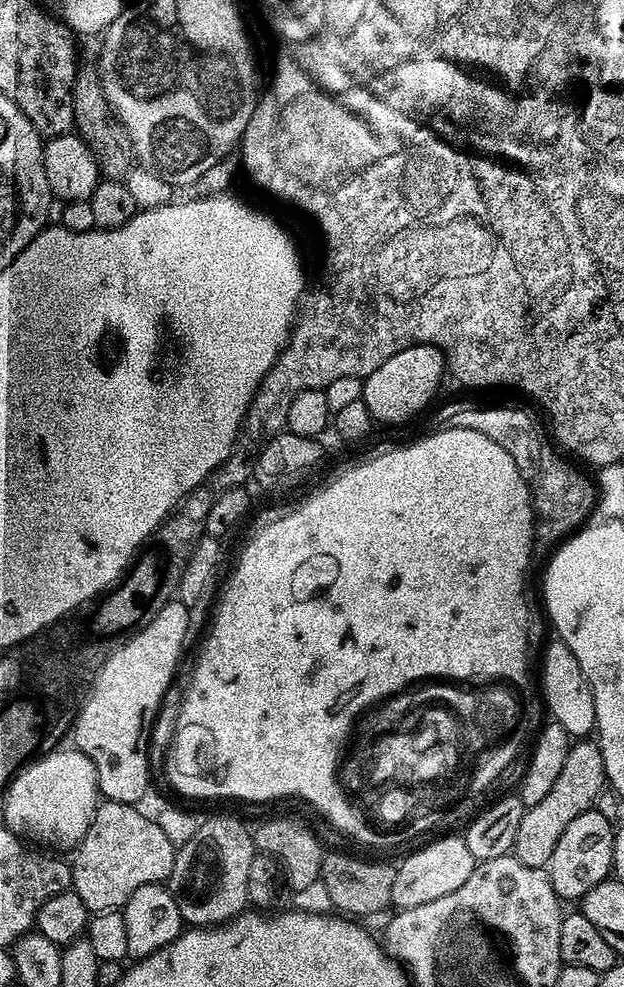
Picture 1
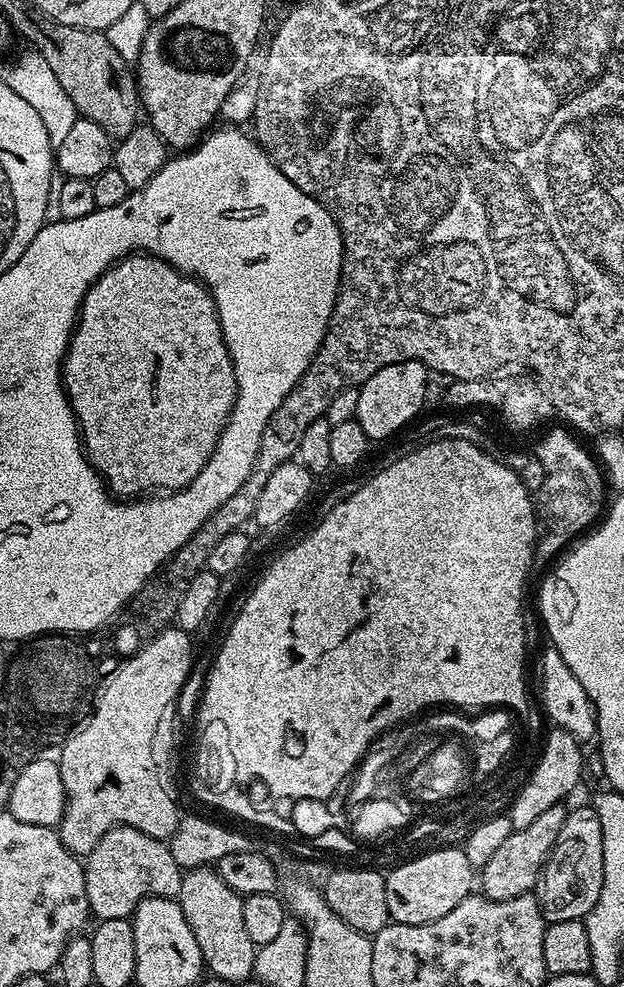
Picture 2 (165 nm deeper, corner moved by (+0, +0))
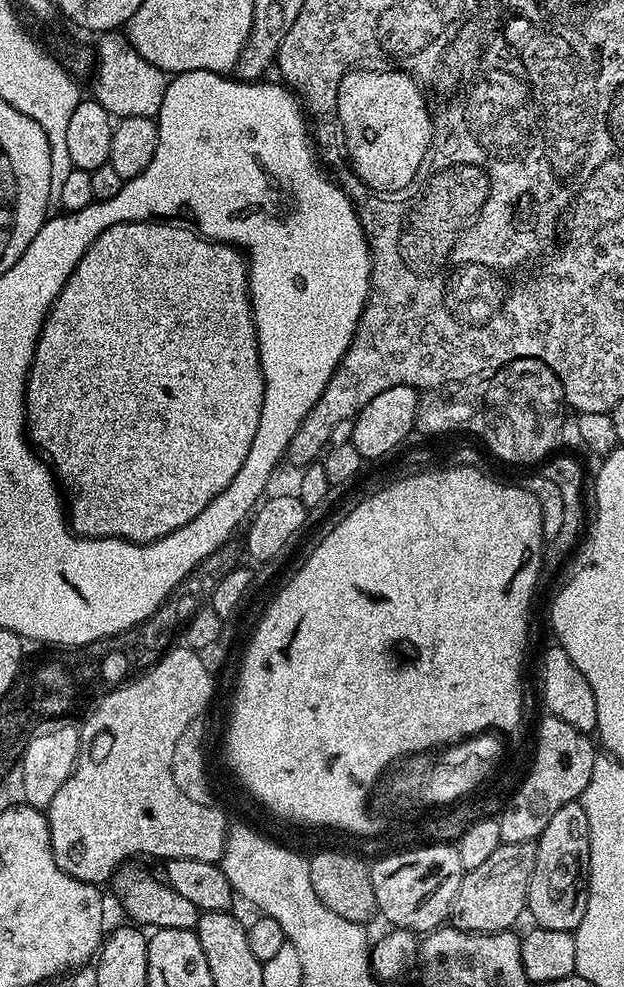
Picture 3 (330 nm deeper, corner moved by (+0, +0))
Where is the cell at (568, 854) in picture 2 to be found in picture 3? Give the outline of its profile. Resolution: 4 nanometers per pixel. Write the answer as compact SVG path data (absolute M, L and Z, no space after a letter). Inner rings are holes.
M580 803L567 804L546 822L540 839L535 841L534 870L528 883L527 911L537 925L550 930L572 932L582 922L588 901L586 865L590 854L590 838L584 807Z

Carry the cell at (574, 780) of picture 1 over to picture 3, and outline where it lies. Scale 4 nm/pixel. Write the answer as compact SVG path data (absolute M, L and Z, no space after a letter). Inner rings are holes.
M501 842L498 850L494 850L494 854L490 854L490 858L486 858L486 862L482 862L482 866L464 873L462 882L458 886L458 894L452 903L451 923L462 932L487 934L509 931L513 927L512 923L520 915L525 915L528 903L528 883L530 874L534 870L535 857L536 845L533 842L514 842L513 844Z

